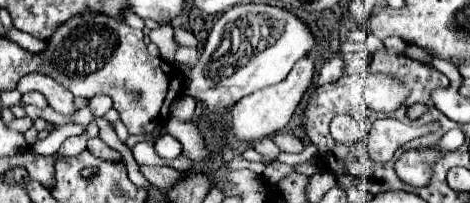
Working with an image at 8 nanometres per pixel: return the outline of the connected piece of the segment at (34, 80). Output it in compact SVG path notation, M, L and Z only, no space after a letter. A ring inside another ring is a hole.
M27 74L27 76L23 76L19 80L17 90L21 94L33 92L33 90L41 92L47 98L49 106L55 112L59 112L59 114L73 114L75 112L73 110L73 94L67 88L63 88L61 84L57 84L51 76L45 76L45 74Z

